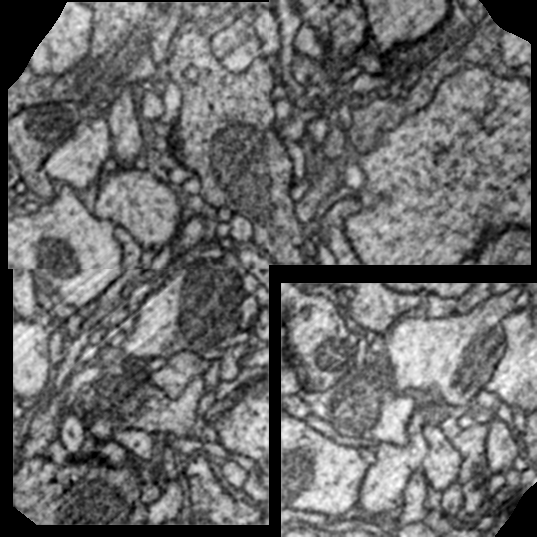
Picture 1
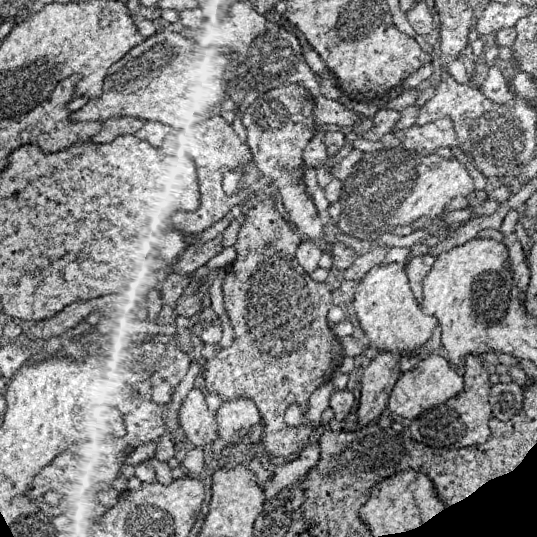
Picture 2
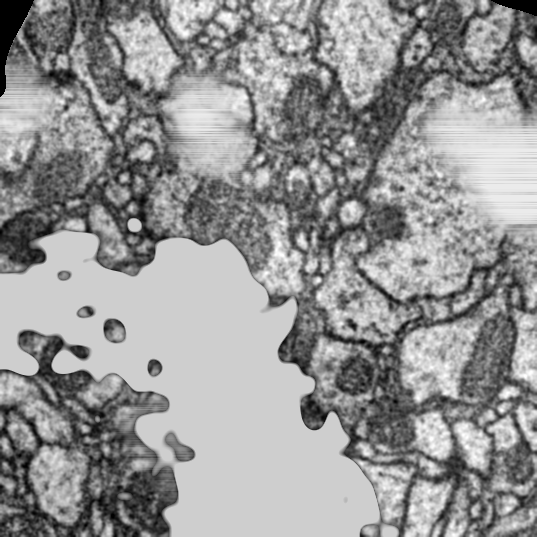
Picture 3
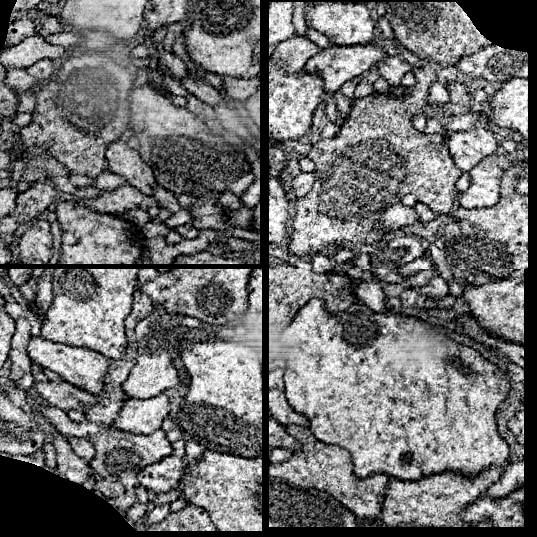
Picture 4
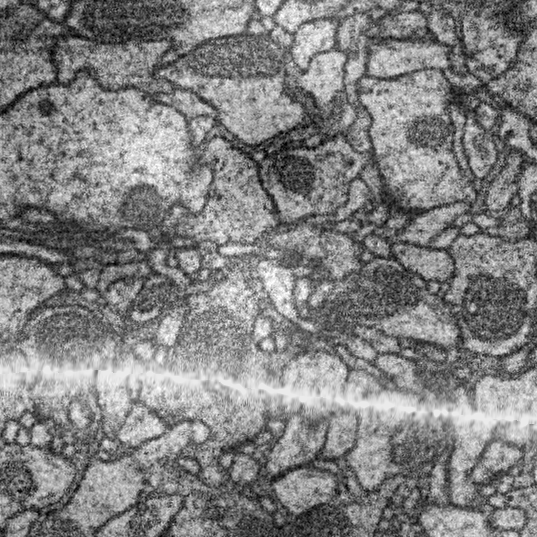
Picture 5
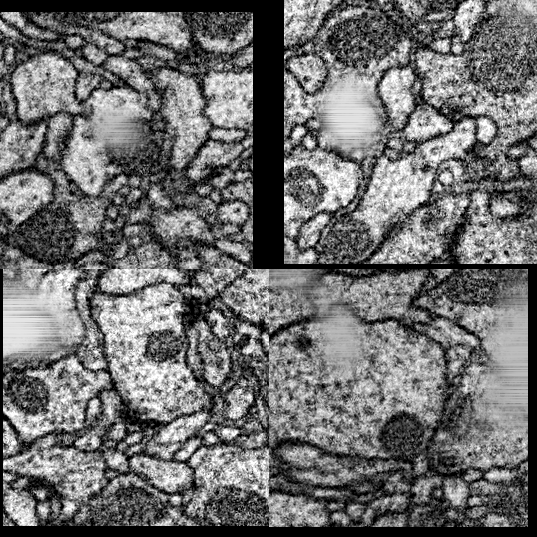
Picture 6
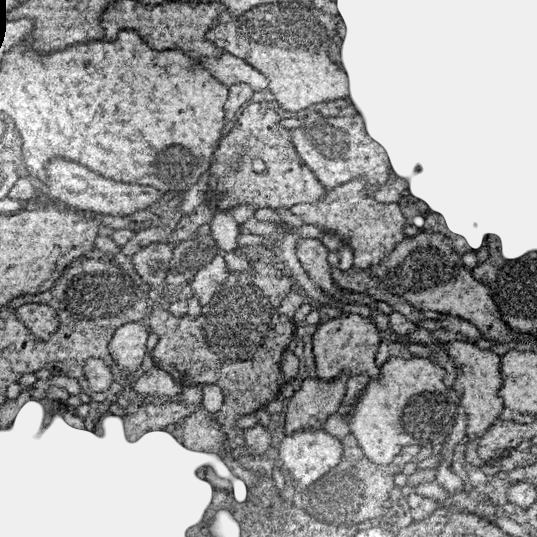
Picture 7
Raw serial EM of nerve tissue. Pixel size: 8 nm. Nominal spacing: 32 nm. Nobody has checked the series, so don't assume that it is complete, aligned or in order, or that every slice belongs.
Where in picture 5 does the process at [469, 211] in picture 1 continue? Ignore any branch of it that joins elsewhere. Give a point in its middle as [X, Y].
[108, 160]

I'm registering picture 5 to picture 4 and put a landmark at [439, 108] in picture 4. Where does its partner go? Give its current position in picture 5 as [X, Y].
[185, 450]

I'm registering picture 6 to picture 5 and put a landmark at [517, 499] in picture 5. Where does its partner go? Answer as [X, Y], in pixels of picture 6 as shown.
[238, 193]

